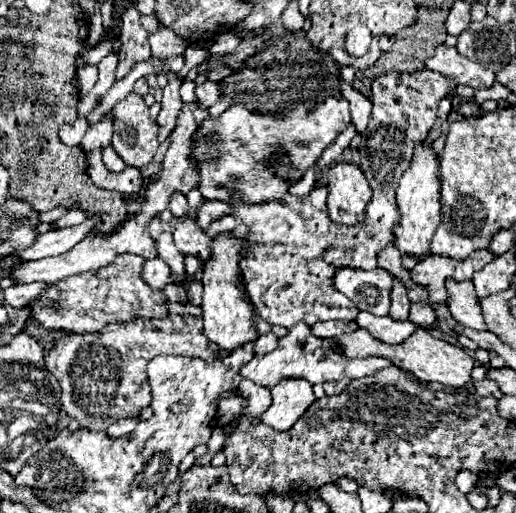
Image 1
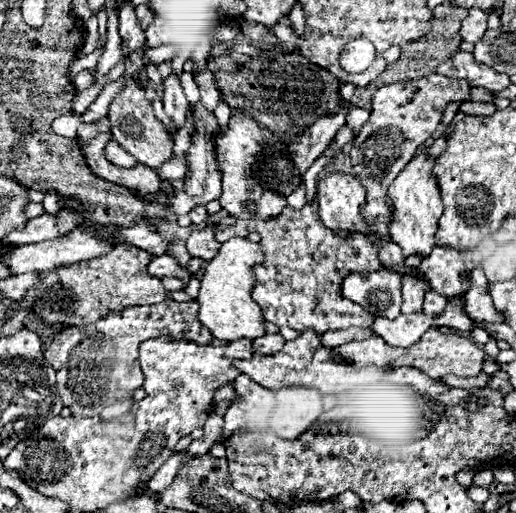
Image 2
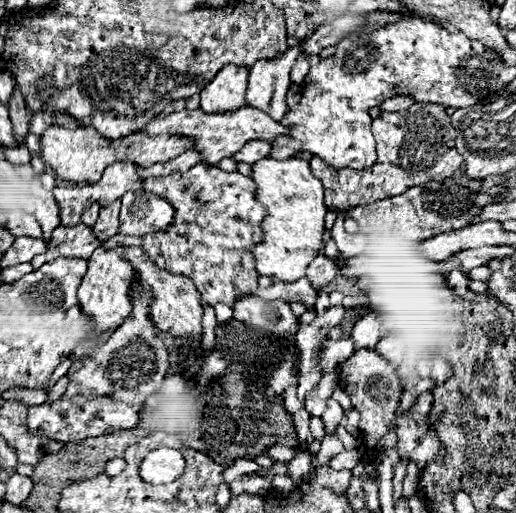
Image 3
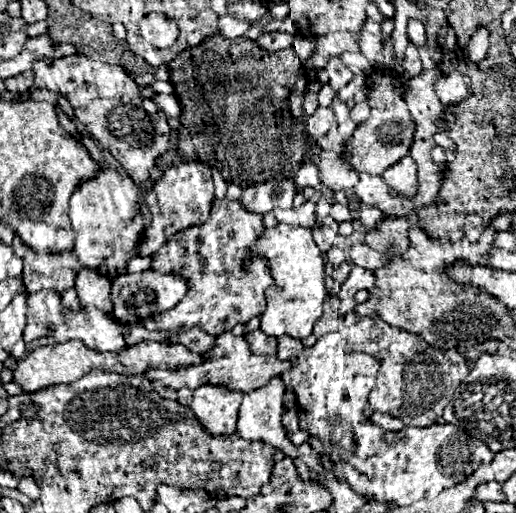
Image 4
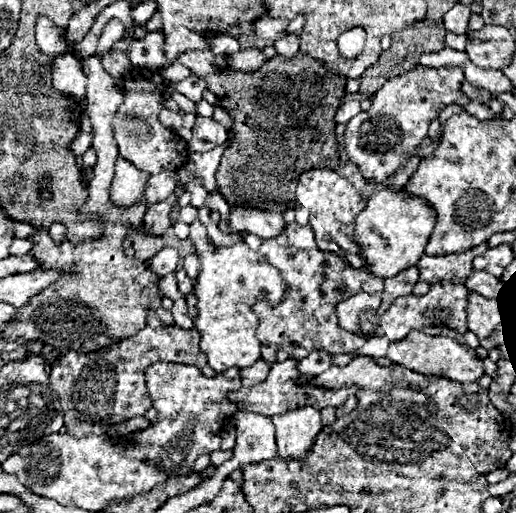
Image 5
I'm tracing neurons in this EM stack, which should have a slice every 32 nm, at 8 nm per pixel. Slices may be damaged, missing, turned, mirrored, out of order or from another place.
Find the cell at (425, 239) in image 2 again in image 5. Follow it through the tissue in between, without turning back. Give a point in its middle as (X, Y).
(392, 231)

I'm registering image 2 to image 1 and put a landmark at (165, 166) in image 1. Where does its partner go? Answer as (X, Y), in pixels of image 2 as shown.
(184, 171)

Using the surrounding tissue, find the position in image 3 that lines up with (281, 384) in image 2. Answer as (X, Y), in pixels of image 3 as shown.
(237, 115)

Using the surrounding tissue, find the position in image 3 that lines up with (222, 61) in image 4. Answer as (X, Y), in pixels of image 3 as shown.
(228, 433)

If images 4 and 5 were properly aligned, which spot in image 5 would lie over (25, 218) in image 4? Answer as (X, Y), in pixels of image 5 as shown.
(479, 227)

